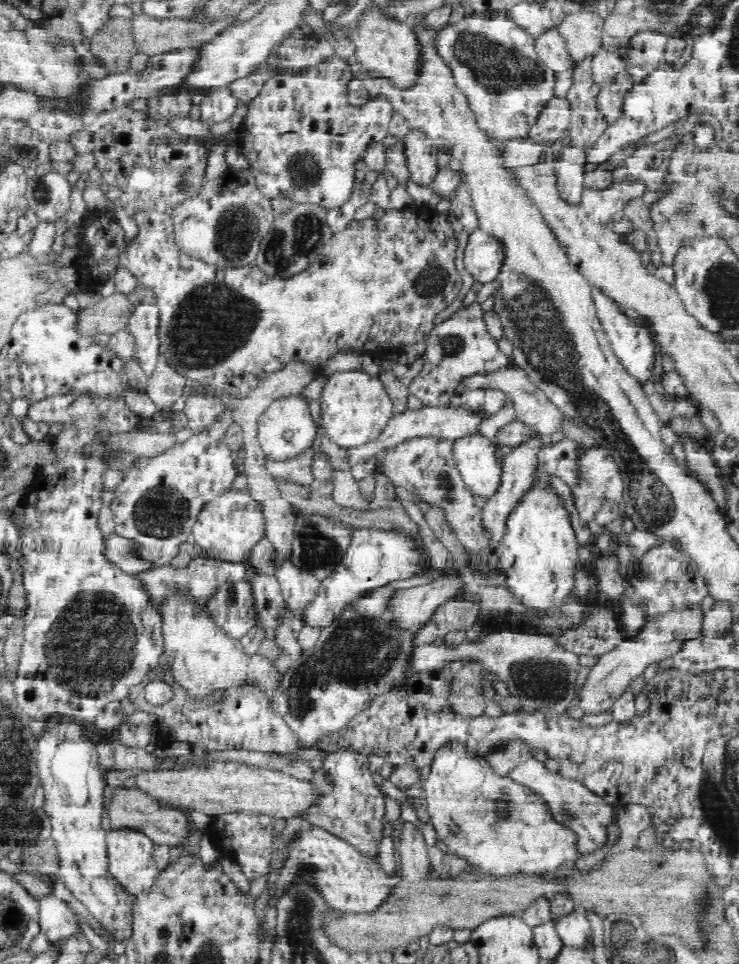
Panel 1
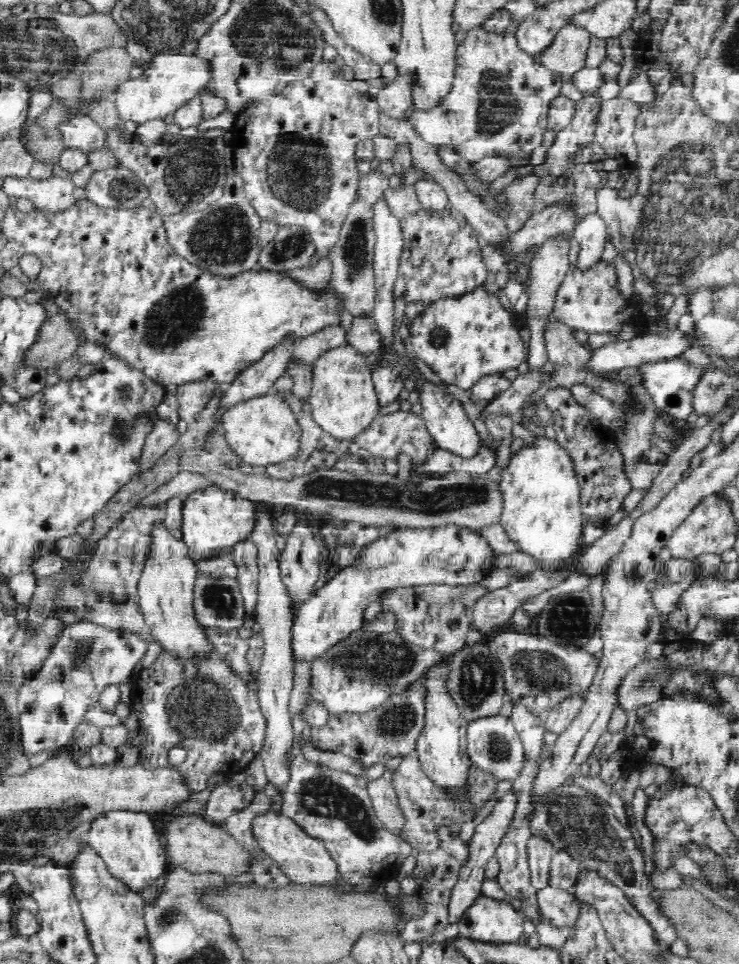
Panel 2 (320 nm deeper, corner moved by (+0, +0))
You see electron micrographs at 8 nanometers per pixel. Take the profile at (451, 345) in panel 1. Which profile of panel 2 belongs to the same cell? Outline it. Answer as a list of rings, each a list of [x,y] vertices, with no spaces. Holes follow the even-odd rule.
[[[480,286],[466,294],[428,305],[413,320],[408,340],[412,350],[442,383],[467,390],[486,376],[517,369],[525,361],[526,345],[519,332],[497,295]]]

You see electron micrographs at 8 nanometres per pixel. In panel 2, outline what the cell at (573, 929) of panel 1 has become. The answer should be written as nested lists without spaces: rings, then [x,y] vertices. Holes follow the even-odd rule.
[[[546,886],[537,891],[537,899],[541,914],[550,927],[564,931],[577,924],[578,916],[580,916],[579,903],[573,891]]]

